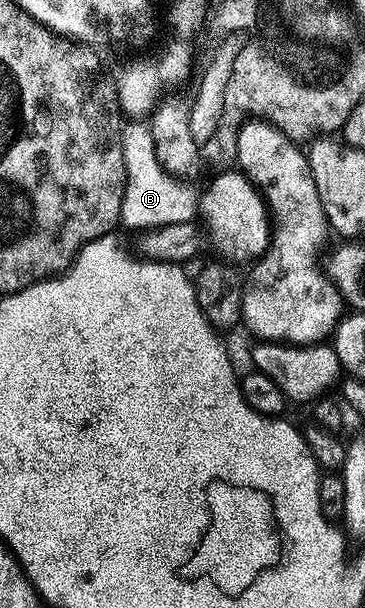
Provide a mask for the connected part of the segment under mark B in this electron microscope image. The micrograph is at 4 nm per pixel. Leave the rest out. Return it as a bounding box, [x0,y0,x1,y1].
[121,120,200,231]

